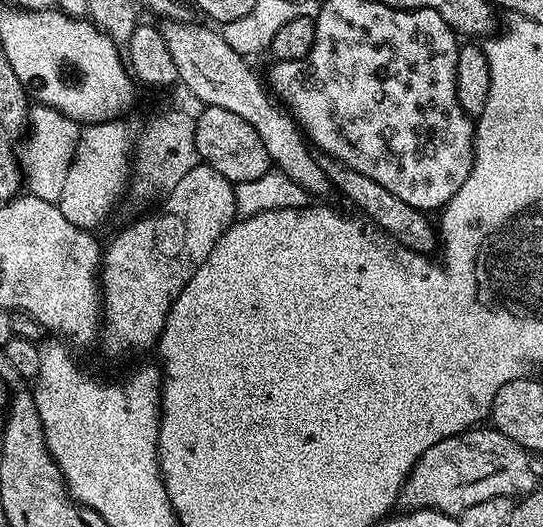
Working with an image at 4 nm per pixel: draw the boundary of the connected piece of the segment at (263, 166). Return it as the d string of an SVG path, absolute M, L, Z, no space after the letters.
M205 106L202 114L196 115L194 124L195 148L200 161L215 168L219 176L231 183L257 180L271 169L267 149L263 148L257 132L241 116L227 112L225 108Z

